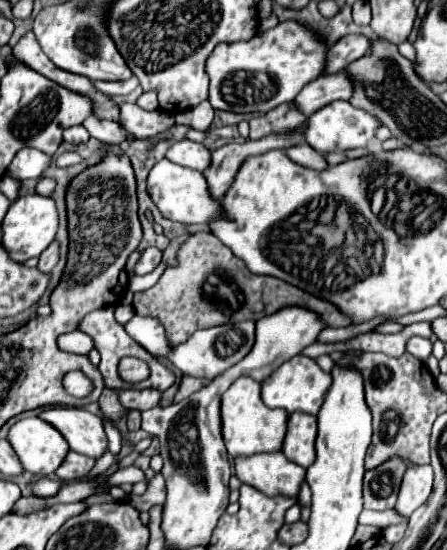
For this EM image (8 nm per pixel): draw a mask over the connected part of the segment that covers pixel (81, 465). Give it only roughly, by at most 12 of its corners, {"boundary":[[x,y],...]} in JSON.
{"boundary":[[68,451],[56,477],[72,481],[94,467],[92,457]]}

